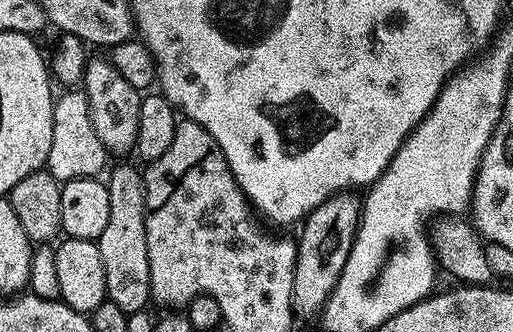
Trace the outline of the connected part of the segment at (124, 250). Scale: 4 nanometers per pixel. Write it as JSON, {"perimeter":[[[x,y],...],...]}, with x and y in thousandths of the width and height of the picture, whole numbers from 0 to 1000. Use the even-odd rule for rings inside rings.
{"perimeter":[[[257,500],[216,503],[207,536],[214,590],[214,663],[199,687],[191,738],[199,759],[199,795],[207,807],[209,907],[230,916],[248,946],[283,931],[296,892],[292,855],[292,783],[285,747],[285,602],[281,599],[281,530]]]}

